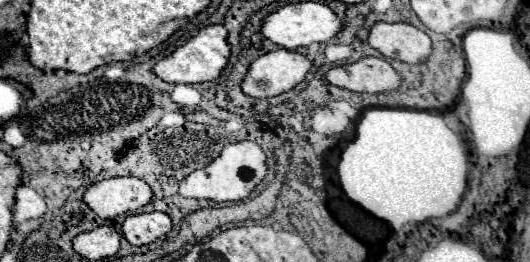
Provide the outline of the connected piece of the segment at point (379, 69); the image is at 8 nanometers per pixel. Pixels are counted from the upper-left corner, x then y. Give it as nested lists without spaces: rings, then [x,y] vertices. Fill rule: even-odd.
[[[361,58],[353,64],[333,66],[327,72],[327,80],[339,88],[351,92],[367,92],[367,94],[381,94],[389,90],[397,90],[401,84],[401,76],[395,68],[383,58]]]

